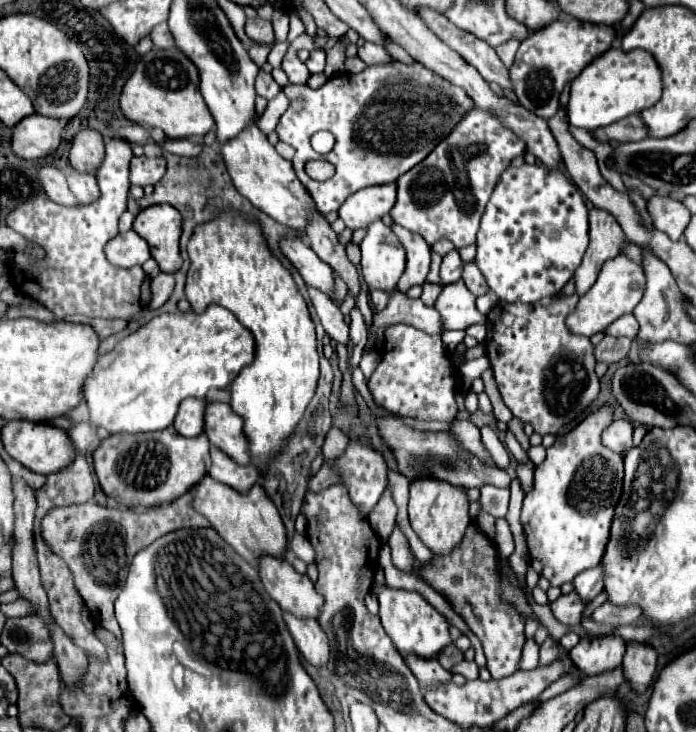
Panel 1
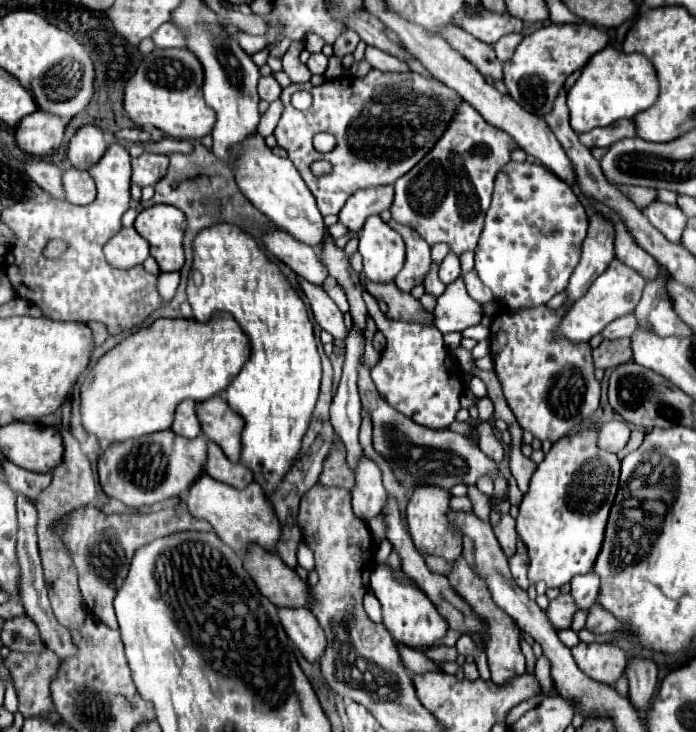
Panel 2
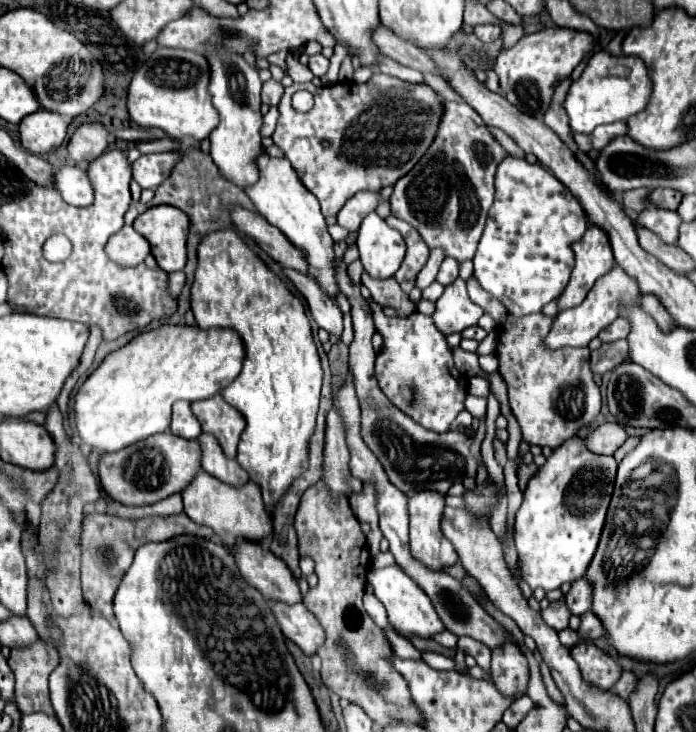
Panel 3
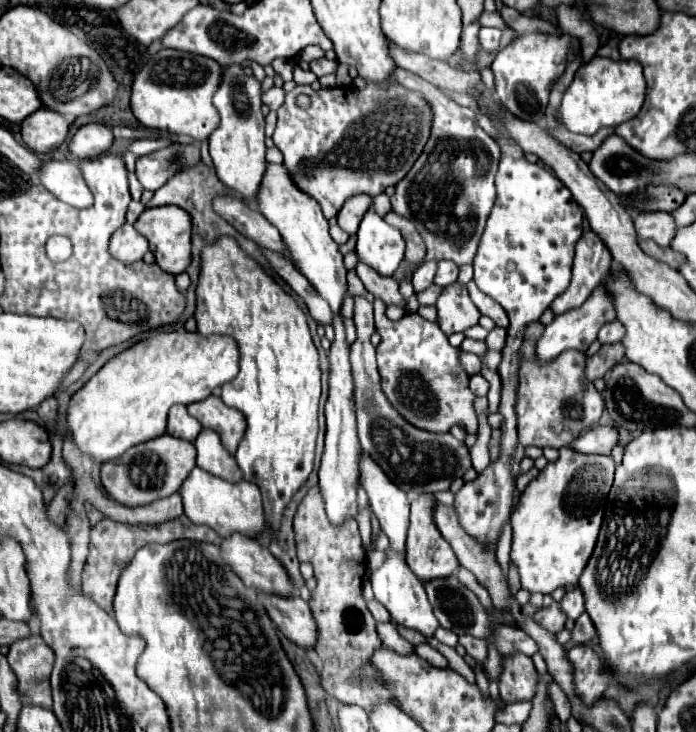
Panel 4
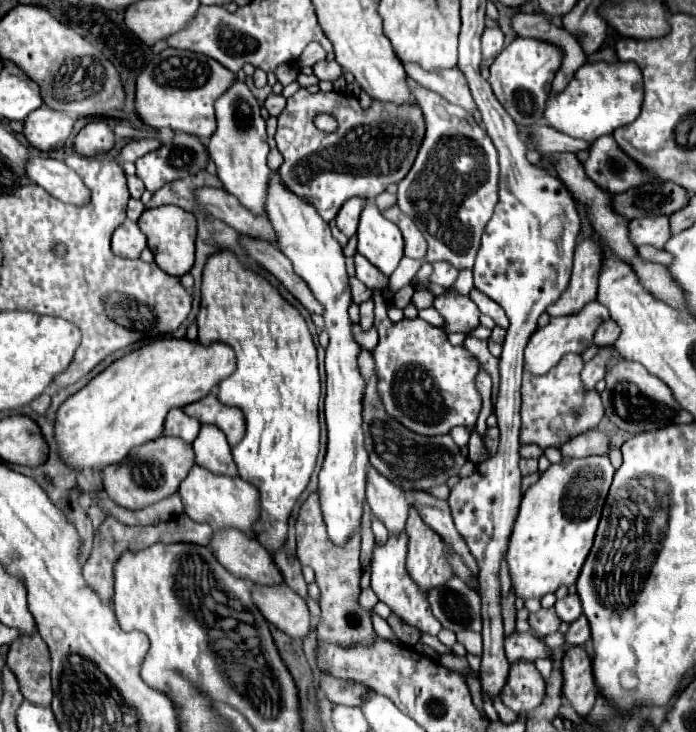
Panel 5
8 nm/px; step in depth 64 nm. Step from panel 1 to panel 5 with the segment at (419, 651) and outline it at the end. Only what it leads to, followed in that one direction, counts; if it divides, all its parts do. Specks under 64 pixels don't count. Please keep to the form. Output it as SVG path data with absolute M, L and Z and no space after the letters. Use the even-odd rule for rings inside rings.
M406 532L402 534L390 534L388 542L380 548L374 548L374 556L372 556L372 590L376 592L378 600L384 602L398 618L402 618L402 622L418 628L420 632L426 634L438 634L440 632L440 624L436 622L430 604L426 600L426 594L422 594L422 590L418 590L418 586L414 586L414 580L410 578L410 574L406 574Z

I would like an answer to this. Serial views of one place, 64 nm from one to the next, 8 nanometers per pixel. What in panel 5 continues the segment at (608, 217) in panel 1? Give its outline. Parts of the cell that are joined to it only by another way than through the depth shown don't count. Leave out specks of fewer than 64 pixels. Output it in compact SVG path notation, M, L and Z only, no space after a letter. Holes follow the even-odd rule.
M588 236L576 246L574 254L574 268L568 288L562 292L562 296L548 306L550 316L566 316L582 310L586 302L592 302L596 298L598 290L598 274L602 268L602 248L600 244Z

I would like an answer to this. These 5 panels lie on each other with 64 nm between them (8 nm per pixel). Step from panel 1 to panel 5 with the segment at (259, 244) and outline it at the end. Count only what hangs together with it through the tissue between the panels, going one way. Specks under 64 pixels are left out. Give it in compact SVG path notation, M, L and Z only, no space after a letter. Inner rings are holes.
M222 250L206 260L202 272L200 288L200 312L198 342L212 344L216 340L226 342L236 352L236 372L218 384L218 400L236 406L244 412L246 434L238 446L232 448L234 462L240 476L260 490L260 518L252 526L252 536L268 550L278 550L288 534L288 516L304 492L310 474L316 466L318 446L320 446L320 422L318 422L318 402L320 402L320 374L316 360L316 346L312 342L310 330L300 314L280 292L258 272L246 268L232 250Z

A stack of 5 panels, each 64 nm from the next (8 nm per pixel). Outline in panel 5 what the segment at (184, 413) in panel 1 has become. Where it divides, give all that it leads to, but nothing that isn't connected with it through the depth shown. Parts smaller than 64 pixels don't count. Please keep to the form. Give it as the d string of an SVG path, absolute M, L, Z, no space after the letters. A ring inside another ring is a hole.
M172 408L166 416L164 434L166 436L178 436L186 442L194 442L200 432L200 422L196 418L190 418L184 414L182 408Z

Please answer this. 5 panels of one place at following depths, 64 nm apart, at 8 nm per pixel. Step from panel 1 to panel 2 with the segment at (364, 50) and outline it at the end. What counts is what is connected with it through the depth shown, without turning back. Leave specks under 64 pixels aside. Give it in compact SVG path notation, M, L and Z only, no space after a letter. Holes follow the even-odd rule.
M366 46L366 52L364 52L364 60L368 60L372 64L372 68L378 68L378 70L386 70L386 72L408 72L410 68L400 62L396 56L392 54L386 54L374 46Z

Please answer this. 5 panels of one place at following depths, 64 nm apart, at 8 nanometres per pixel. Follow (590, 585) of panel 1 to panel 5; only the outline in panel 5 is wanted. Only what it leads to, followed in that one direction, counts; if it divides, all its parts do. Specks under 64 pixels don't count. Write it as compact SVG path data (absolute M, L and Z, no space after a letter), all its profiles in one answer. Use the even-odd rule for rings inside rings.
M568 594L566 598L558 600L554 608L564 622L574 622L582 614L582 604L580 604L578 594Z

